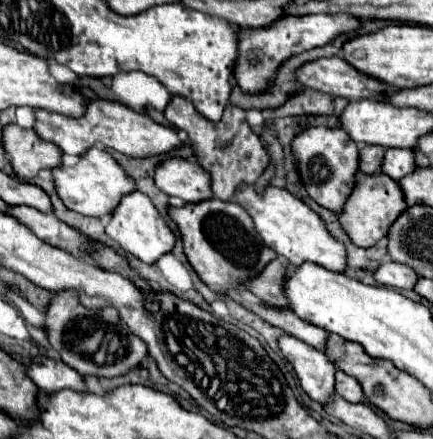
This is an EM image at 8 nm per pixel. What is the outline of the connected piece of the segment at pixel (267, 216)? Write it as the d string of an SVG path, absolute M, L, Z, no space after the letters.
M269 185L265 189L265 195L257 195L253 187L239 187L239 191L235 193L235 201L249 211L249 215L253 217L255 229L259 231L259 235L263 237L267 247L271 247L273 251L283 255L289 261L289 265L299 267L309 261L309 263L321 265L329 271L345 273L345 267L347 267L345 245L339 243L327 231L325 221L311 207L307 207L303 201L293 197L287 189L277 189L277 187Z

